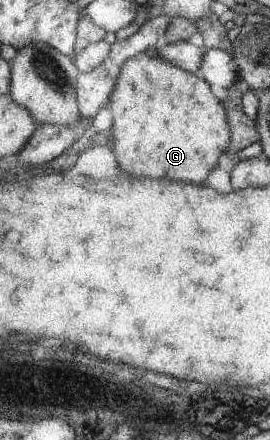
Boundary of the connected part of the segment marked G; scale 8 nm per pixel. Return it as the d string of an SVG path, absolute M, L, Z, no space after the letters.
M158 46L139 52L124 62L113 94L110 108L114 124L115 154L119 166L133 176L173 178L197 185L205 185L211 172L217 168L219 158L227 153L231 128L221 101L211 92L211 84L203 76L198 77L185 68L165 60L159 54Z

